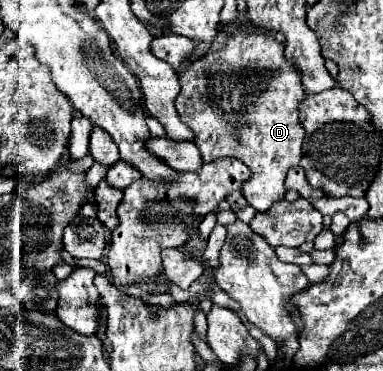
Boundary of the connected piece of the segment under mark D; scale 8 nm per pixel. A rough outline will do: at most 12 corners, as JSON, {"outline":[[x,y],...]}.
{"outline":[[230,32],[180,76],[204,162],[258,212],[300,164],[306,92],[284,44]]}

